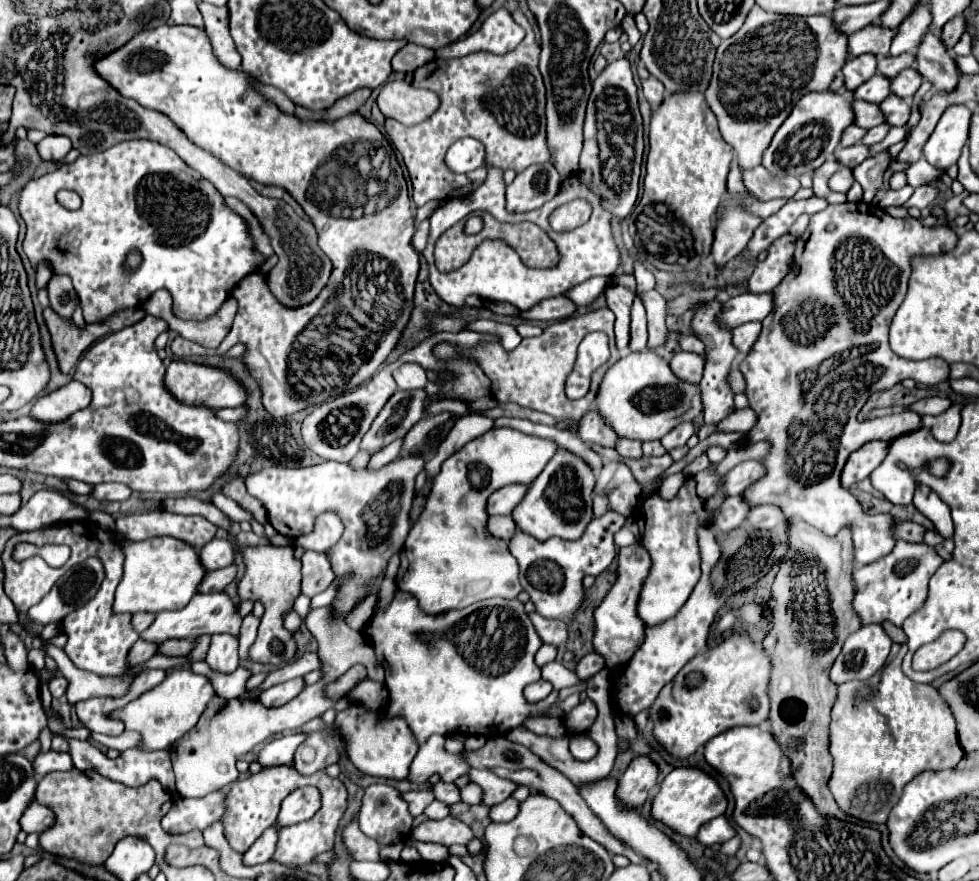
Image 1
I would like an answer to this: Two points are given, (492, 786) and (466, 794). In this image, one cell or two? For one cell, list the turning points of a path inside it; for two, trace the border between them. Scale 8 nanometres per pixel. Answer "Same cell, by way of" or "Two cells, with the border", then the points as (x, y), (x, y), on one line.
Two cells, with the border (472, 782), (474, 782), (477, 786), (480, 786), (480, 789), (482, 790), (481, 804)

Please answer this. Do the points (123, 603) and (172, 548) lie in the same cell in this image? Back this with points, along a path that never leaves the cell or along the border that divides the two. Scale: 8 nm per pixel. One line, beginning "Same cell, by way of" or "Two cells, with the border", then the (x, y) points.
Same cell, by way of (128, 586)

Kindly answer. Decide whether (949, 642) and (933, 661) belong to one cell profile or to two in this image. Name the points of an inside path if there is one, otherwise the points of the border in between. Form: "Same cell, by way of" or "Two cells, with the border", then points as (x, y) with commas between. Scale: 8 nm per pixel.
Same cell, by way of (947, 653)

